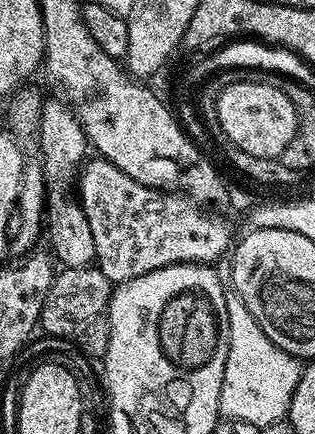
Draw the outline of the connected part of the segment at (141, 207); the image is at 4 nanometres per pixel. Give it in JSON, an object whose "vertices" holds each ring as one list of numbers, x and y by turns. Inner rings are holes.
{"vertices":[[92,159,81,164,76,179,76,195,88,217,88,225,92,225,94,240,98,242,97,266,102,268,111,284,127,283,144,273,152,273,152,269,173,263,214,265,226,250,226,254,231,250,230,223,214,212,217,210,207,209,201,203,195,203,190,196,177,191,157,191,155,187,142,185,140,181,128,177,128,173,116,169,116,165,106,159]]}

